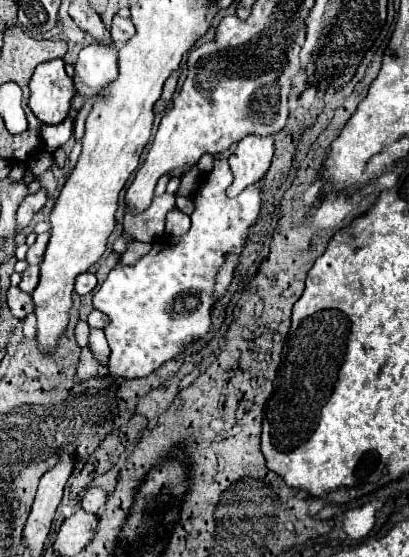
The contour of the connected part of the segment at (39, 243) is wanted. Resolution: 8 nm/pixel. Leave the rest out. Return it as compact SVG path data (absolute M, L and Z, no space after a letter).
M42 233L42 235L36 237L34 245L26 253L28 265L40 265L42 257L44 257L44 251L46 251L46 245L48 245L48 239L50 239L50 233Z

